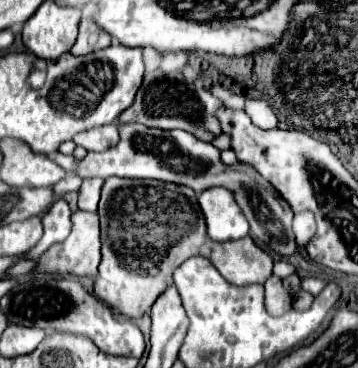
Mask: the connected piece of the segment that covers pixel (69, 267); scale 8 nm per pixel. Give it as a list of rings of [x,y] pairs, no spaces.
[[[76,210],[72,212],[72,232],[70,236],[56,244],[50,246],[42,258],[36,260],[36,272],[44,274],[74,274],[74,276],[90,276],[94,278],[98,274],[98,264],[100,264],[100,226],[98,226],[98,214],[96,212],[82,212]]]

